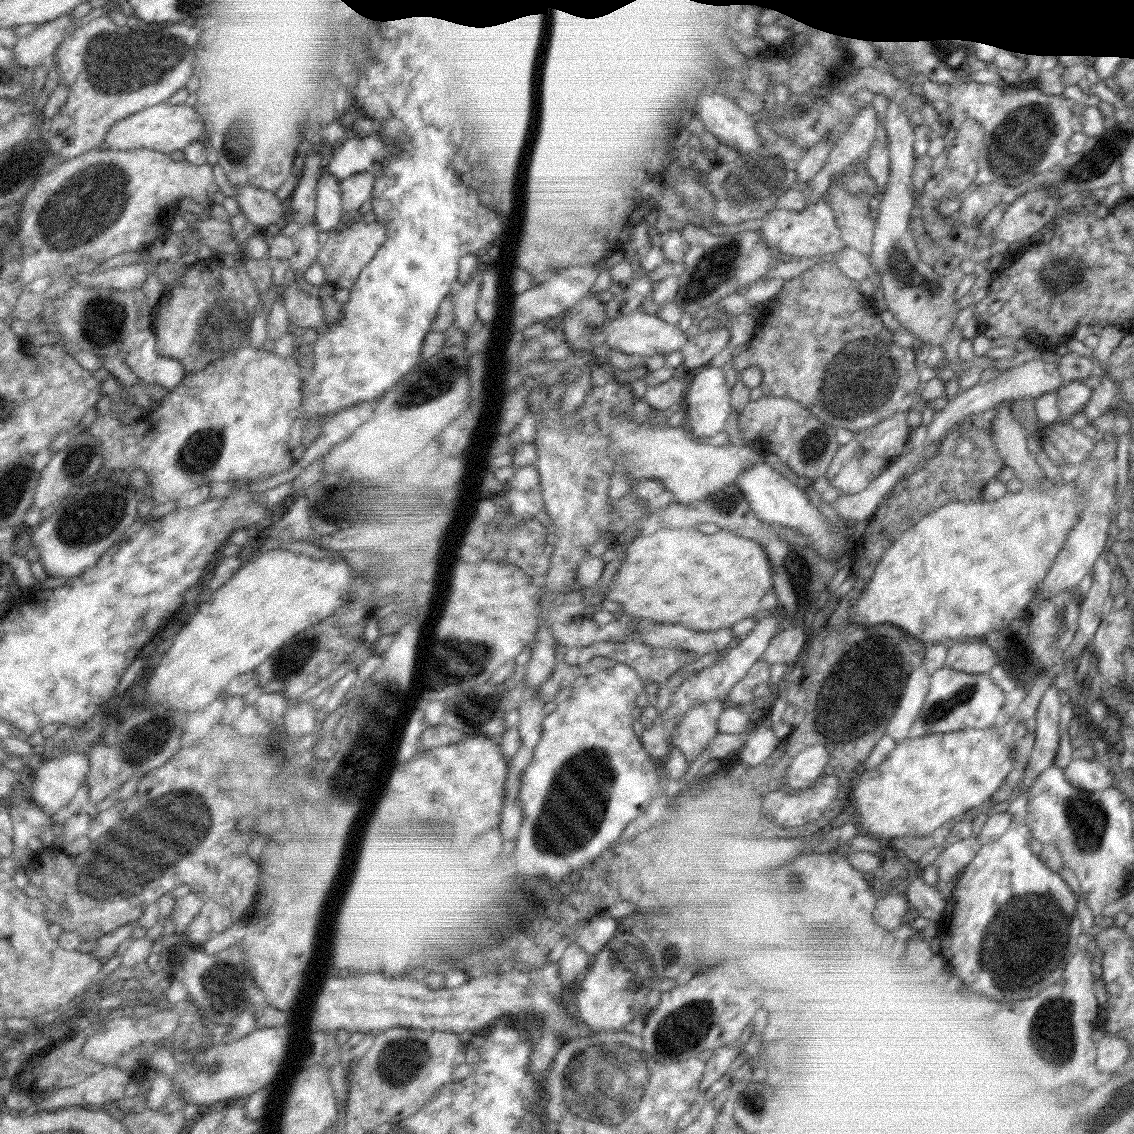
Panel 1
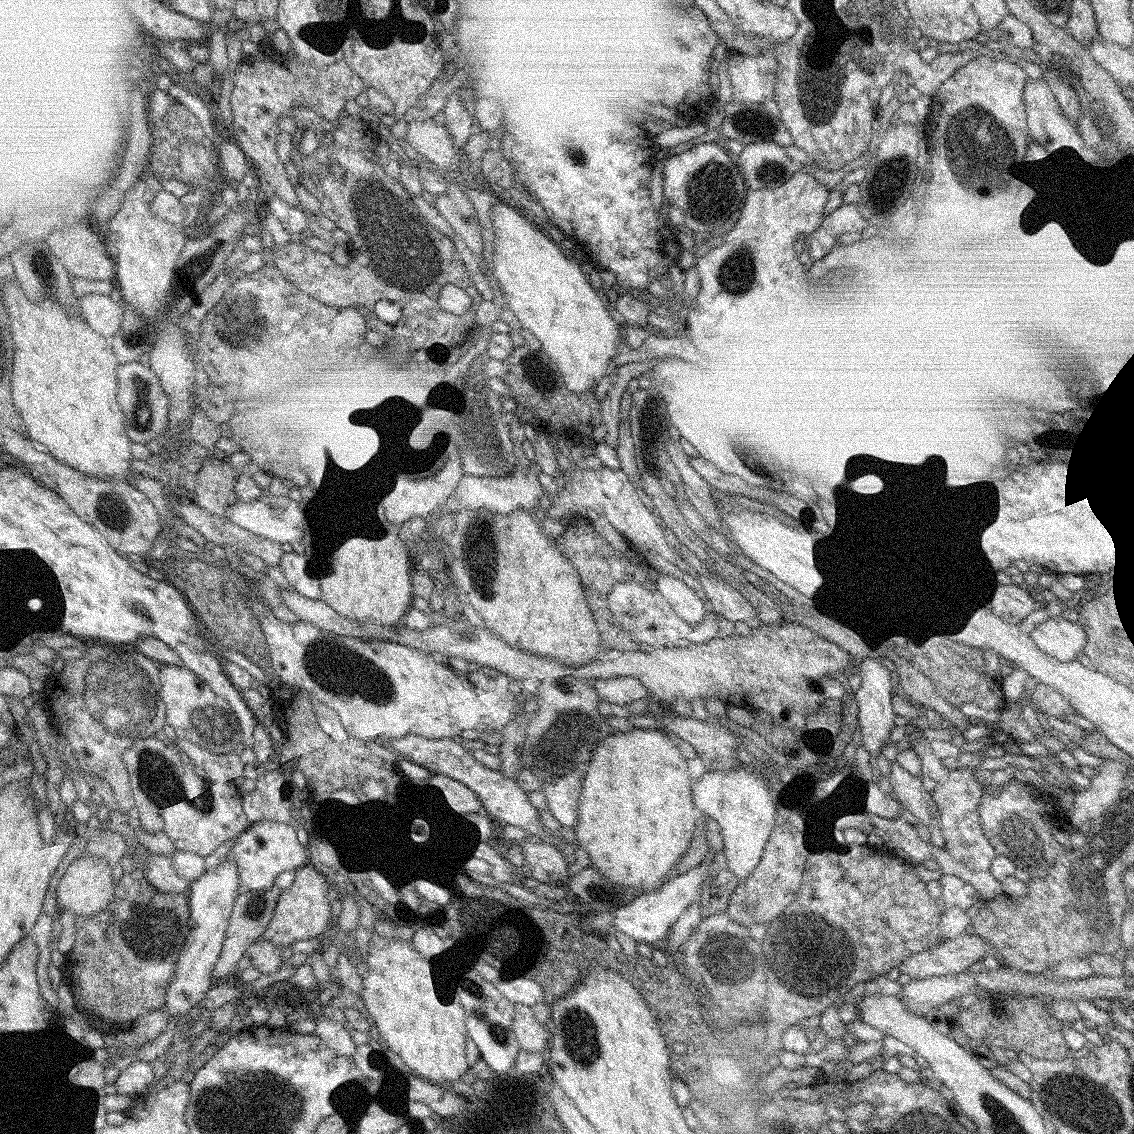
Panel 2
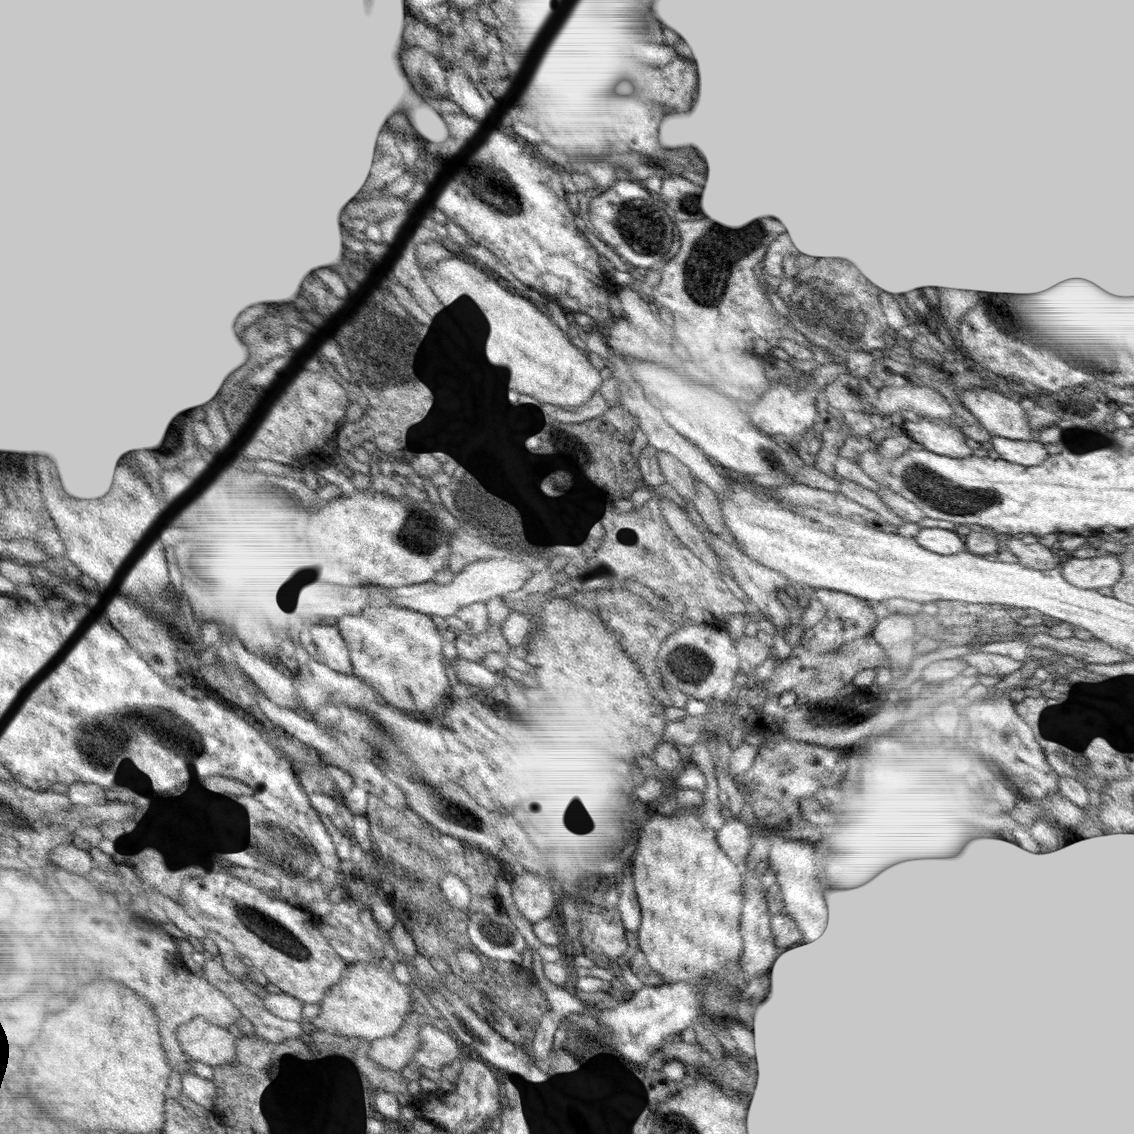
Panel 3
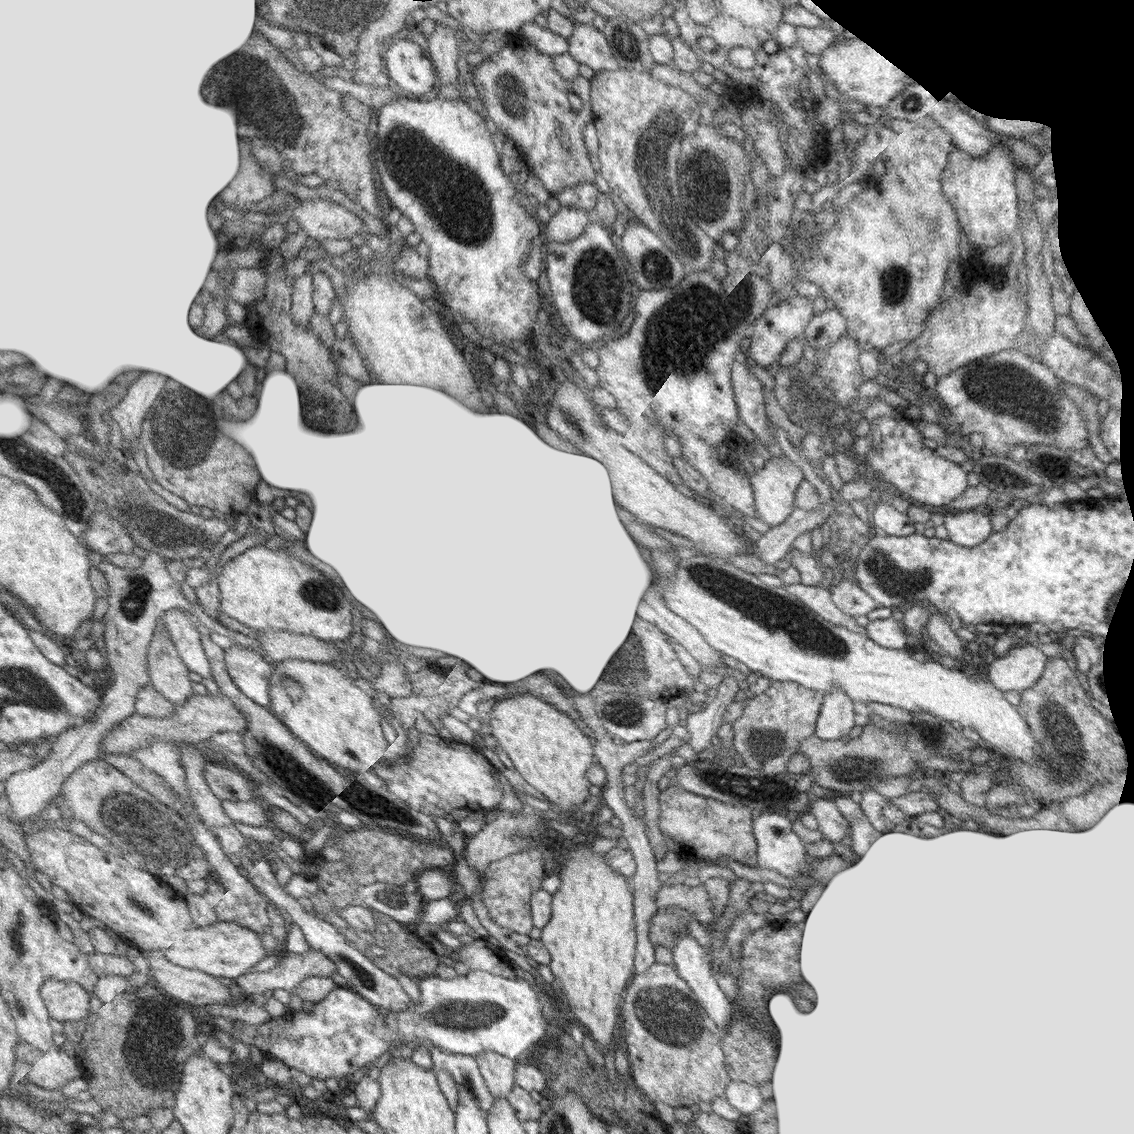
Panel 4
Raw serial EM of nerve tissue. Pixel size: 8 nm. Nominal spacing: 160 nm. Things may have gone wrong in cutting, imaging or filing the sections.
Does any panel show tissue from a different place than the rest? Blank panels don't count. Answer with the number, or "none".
none

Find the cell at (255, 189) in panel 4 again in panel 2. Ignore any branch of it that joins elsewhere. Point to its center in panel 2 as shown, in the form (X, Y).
(298, 14)

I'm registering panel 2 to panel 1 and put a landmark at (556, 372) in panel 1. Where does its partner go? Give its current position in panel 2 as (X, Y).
(831, 665)

